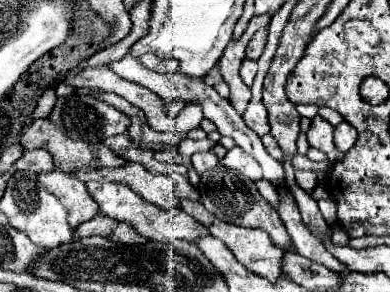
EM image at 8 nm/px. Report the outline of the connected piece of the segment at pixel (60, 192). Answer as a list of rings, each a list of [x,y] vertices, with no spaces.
[[[51,170],[51,172],[41,172],[39,182],[67,206],[69,224],[73,228],[77,228],[79,224],[83,224],[85,220],[93,218],[99,212],[97,204],[87,194],[85,184],[79,182],[77,178],[59,170]]]

